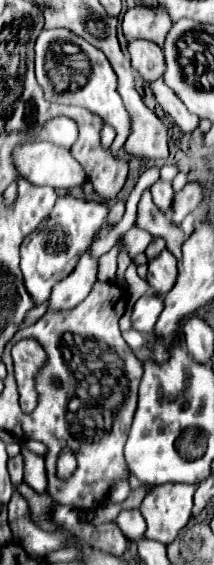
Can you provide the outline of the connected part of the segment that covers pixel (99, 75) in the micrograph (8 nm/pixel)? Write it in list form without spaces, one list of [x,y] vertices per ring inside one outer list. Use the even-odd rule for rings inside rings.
[[[66,28],[42,30],[36,40],[36,80],[40,82],[50,102],[74,104],[88,110],[92,108],[90,112],[100,116],[104,124],[112,126],[116,130],[116,137],[110,150],[118,154],[118,150],[130,136],[130,114],[126,112],[122,98],[116,92],[116,74],[110,62],[104,58],[102,50],[96,50],[84,38]]]

